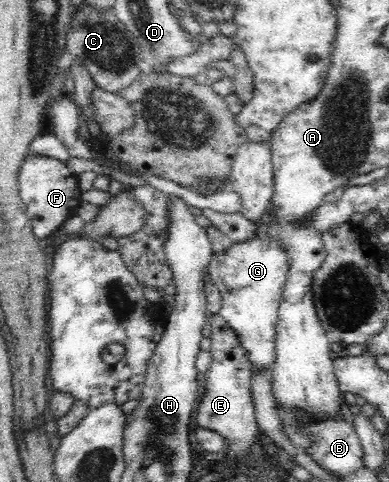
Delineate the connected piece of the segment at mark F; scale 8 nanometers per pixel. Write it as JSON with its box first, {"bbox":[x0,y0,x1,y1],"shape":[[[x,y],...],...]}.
{"bbox":[17,154,85,243],"shape":[[[27,154],[17,180],[20,198],[31,217],[33,234],[43,243],[50,240],[53,232],[63,226],[67,218],[77,215],[81,199],[85,196],[67,163],[49,156]]]}

